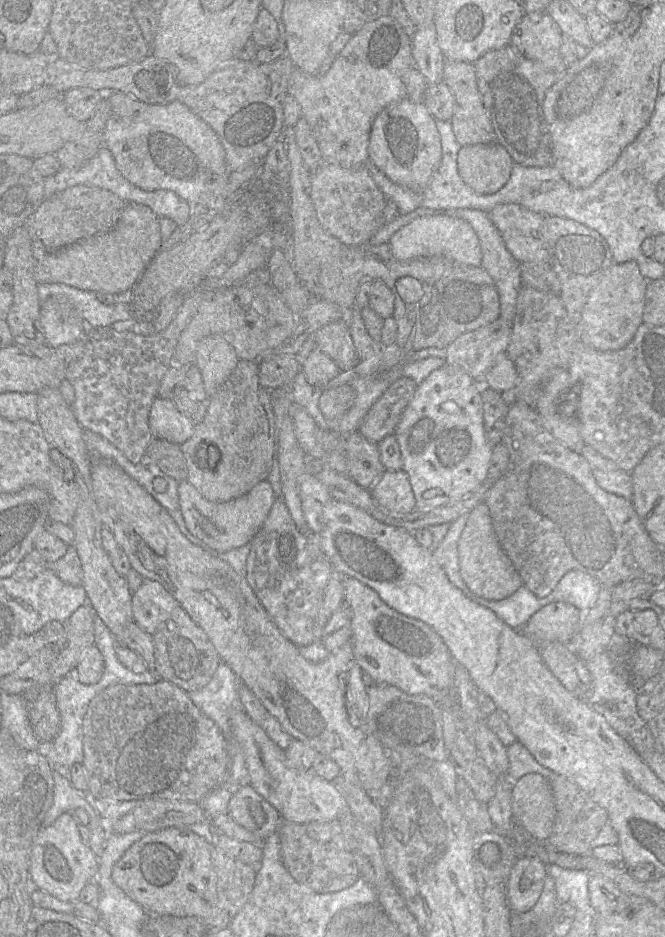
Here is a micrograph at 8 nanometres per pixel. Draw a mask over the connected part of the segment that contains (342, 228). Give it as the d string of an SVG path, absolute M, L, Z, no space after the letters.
M323 162L311 176L310 196L317 218L324 231L347 246L358 246L368 243L383 226L382 214L388 198L376 185L367 165L358 169L345 169L334 164Z

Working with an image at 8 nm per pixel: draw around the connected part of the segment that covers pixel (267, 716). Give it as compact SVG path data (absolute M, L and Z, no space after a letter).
M241 685L239 697L243 710L252 721L261 727L279 748L285 750L294 739L282 728L279 721L269 713L247 686Z

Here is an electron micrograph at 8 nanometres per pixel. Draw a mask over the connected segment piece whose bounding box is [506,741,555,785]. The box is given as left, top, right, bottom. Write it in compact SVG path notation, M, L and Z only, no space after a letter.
M516 741L507 747L509 769L506 778L509 783L515 785L518 780L527 774L541 774L550 781L554 779L555 773L542 766L529 750L520 742Z

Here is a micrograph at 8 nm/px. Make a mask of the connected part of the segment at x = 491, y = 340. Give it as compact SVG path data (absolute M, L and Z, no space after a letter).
M500 317L489 325L466 332L445 348L446 364L460 366L474 380L485 383L485 375L497 356L506 353L511 334L512 325Z

